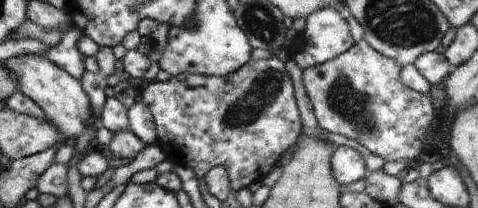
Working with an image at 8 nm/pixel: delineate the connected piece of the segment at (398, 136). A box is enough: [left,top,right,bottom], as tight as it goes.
[302,42,435,162]

